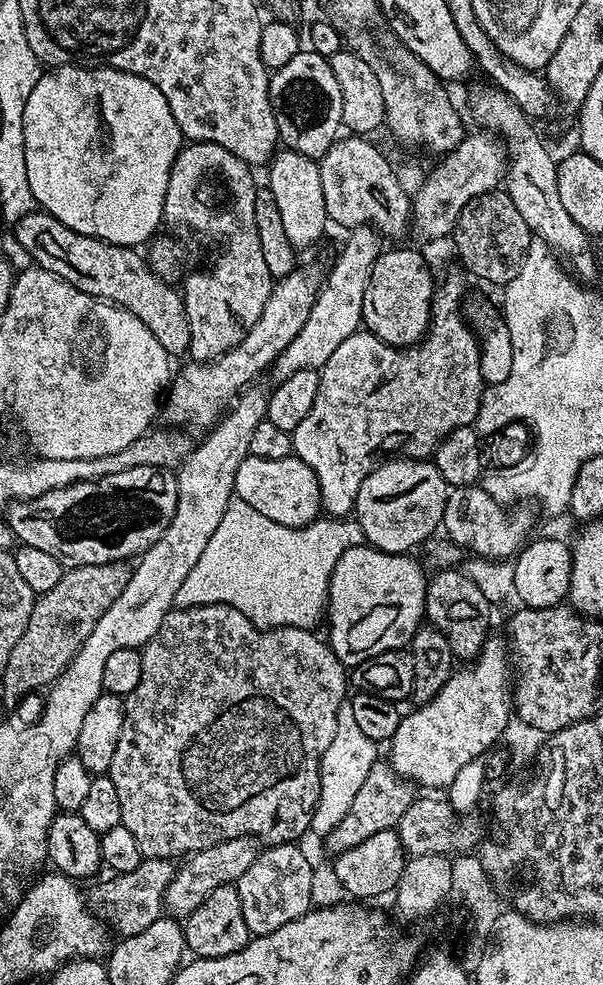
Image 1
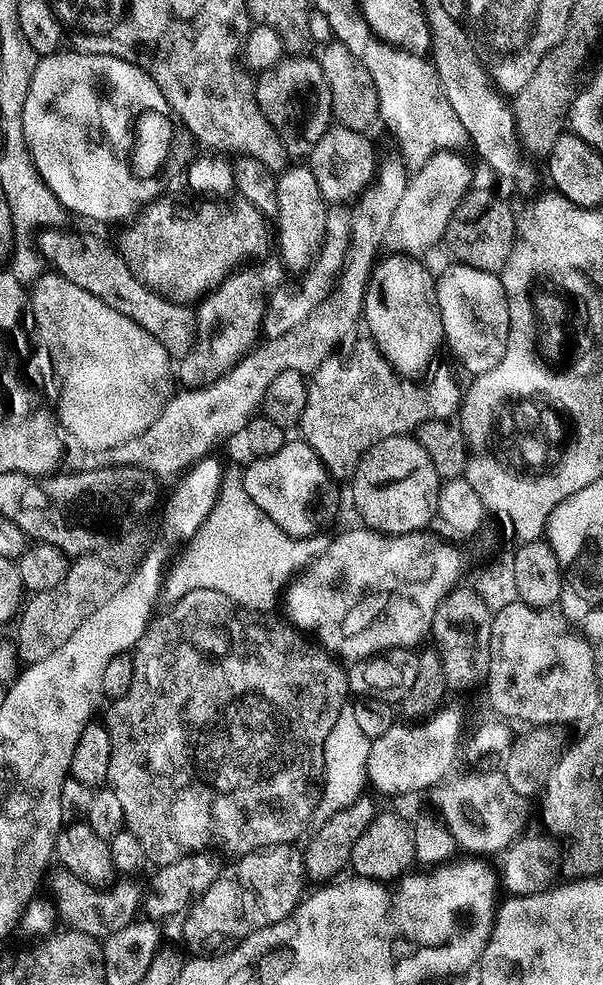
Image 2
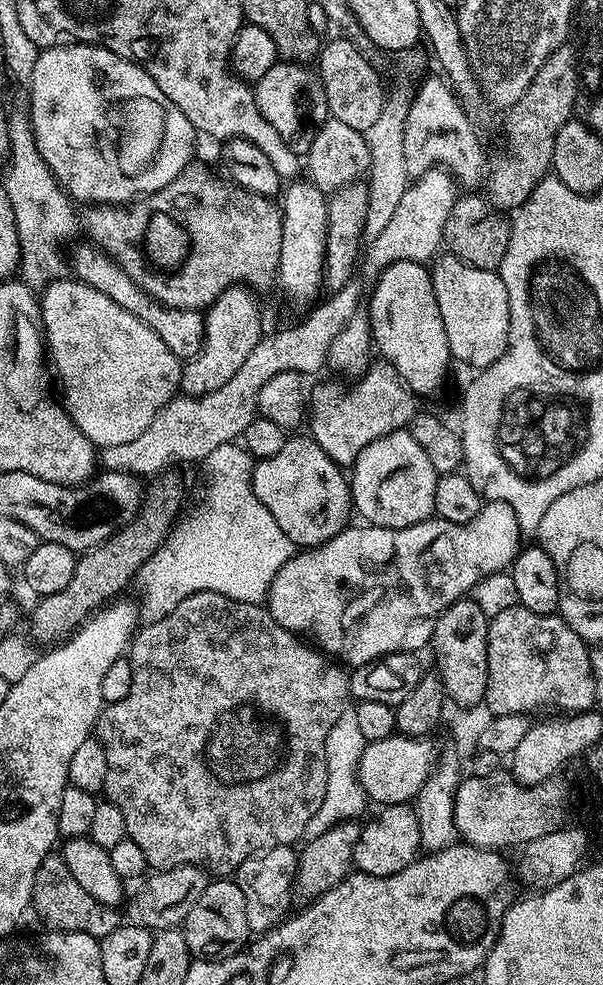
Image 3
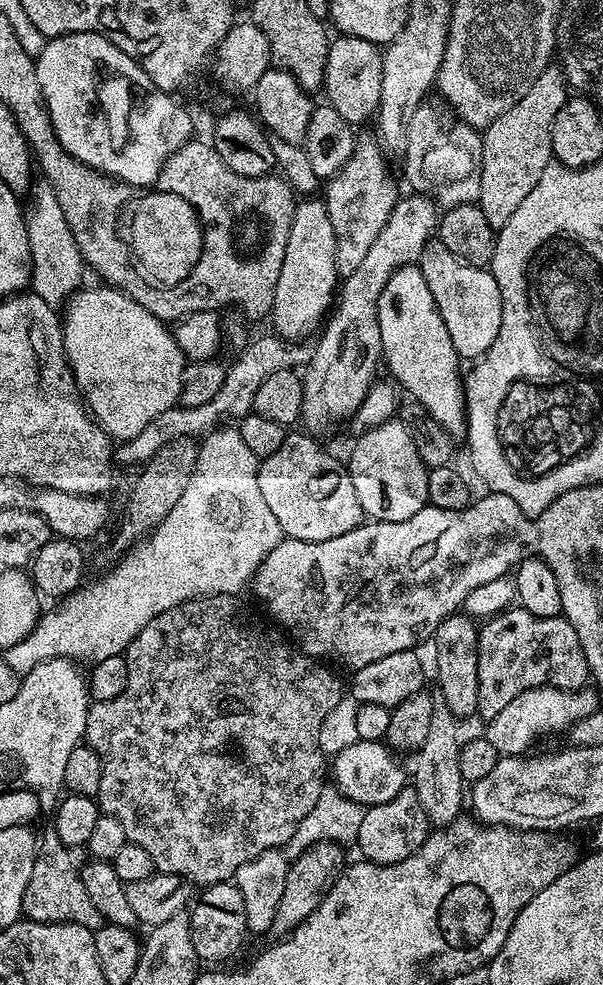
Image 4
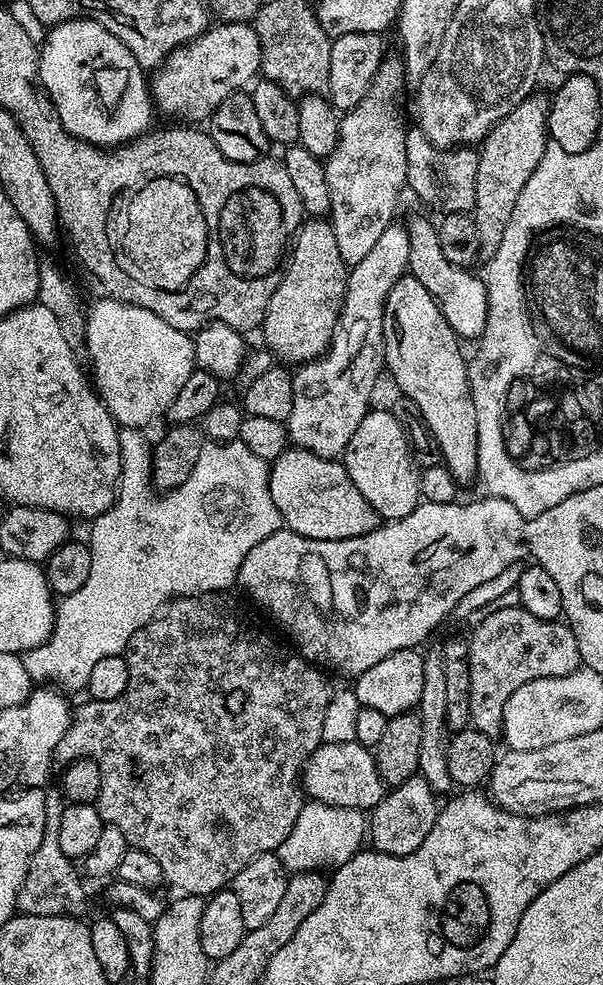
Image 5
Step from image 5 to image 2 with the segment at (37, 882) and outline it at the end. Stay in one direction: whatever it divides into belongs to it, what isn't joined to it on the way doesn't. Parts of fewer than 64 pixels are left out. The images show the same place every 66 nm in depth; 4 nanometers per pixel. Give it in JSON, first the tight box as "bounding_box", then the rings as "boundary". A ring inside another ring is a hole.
{"bounding_box":[52,870,143,940],"boundary":[[[60,870],[52,880],[54,903],[57,907],[57,917],[75,932],[82,932],[90,937],[103,940],[112,933],[124,929],[135,921],[143,905],[143,889],[132,878],[117,879],[108,889],[97,888],[85,880]]]}

